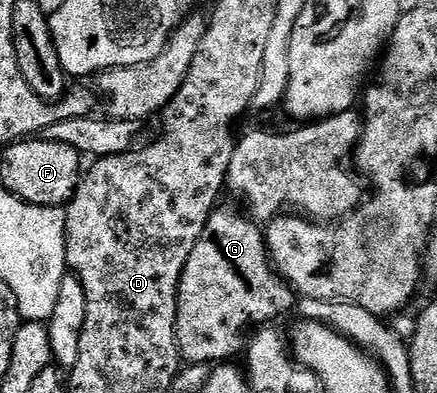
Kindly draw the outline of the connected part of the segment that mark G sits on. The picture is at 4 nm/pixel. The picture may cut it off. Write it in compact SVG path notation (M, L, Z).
M217 208L208 215L208 223L202 232L202 236L198 240L198 244L194 244L194 252L190 252L190 260L186 260L186 268L180 277L180 291L176 297L176 339L178 340L178 348L180 349L180 357L188 364L224 364L229 361L228 358L240 346L240 333L247 328L251 322L260 322L256 324L268 324L271 318L280 318L283 314L292 314L296 309L298 295L287 282L283 281L274 269L272 259L268 256L268 243L266 234L263 229L251 217L239 214L236 210L223 210Z

